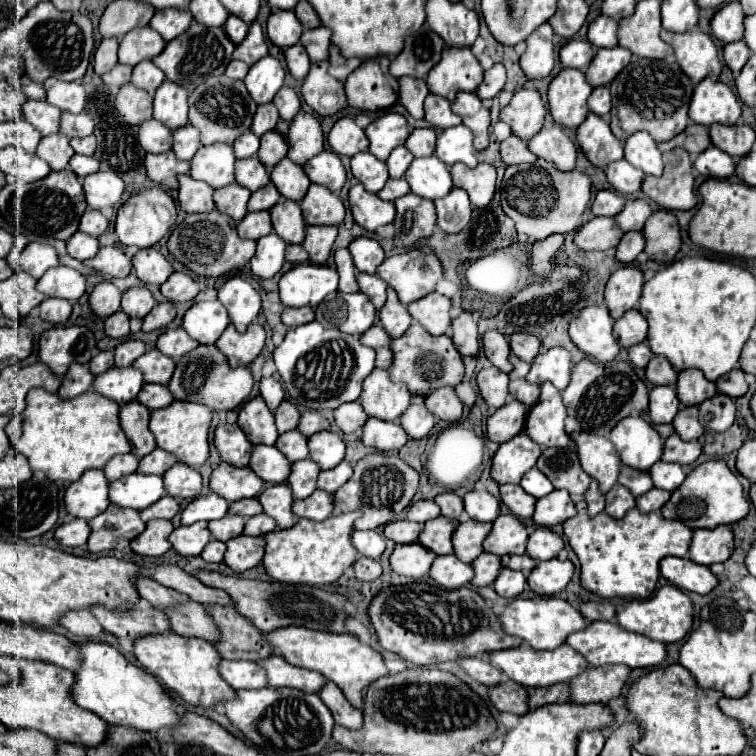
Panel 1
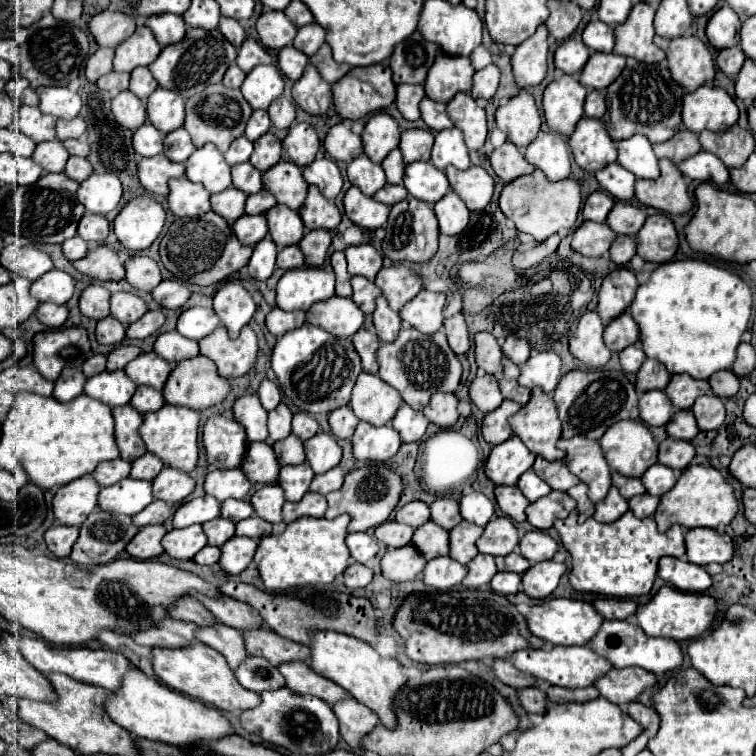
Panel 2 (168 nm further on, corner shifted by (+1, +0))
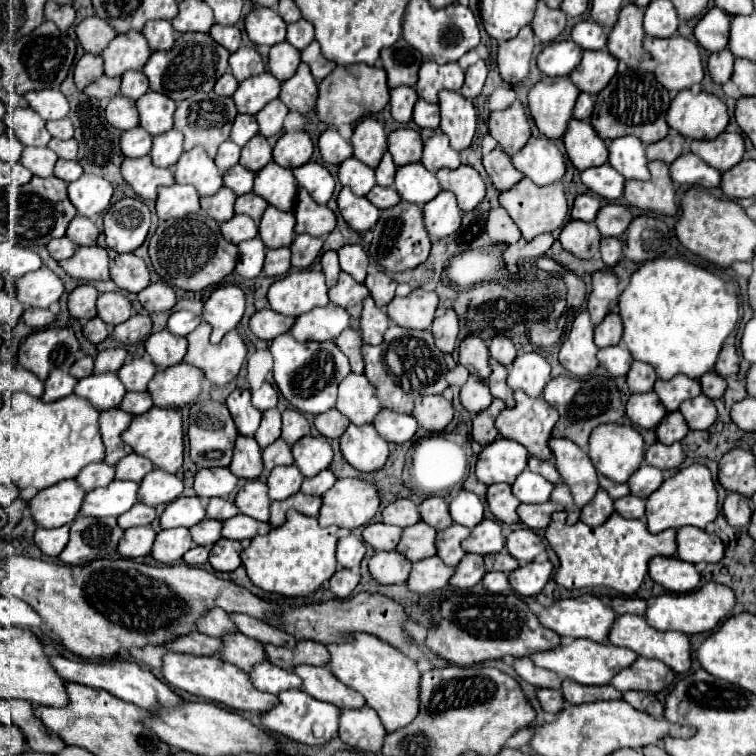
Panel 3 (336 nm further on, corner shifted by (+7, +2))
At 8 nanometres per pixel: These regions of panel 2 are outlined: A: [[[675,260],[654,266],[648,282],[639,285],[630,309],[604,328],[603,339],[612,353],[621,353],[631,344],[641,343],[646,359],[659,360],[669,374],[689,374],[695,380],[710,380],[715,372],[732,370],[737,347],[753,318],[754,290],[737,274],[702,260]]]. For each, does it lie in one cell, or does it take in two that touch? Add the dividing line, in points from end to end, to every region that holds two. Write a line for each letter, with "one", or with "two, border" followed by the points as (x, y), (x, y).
A: two, border (630, 309), (632, 318), (638, 325), (640, 332), (638, 339), (640, 342)

